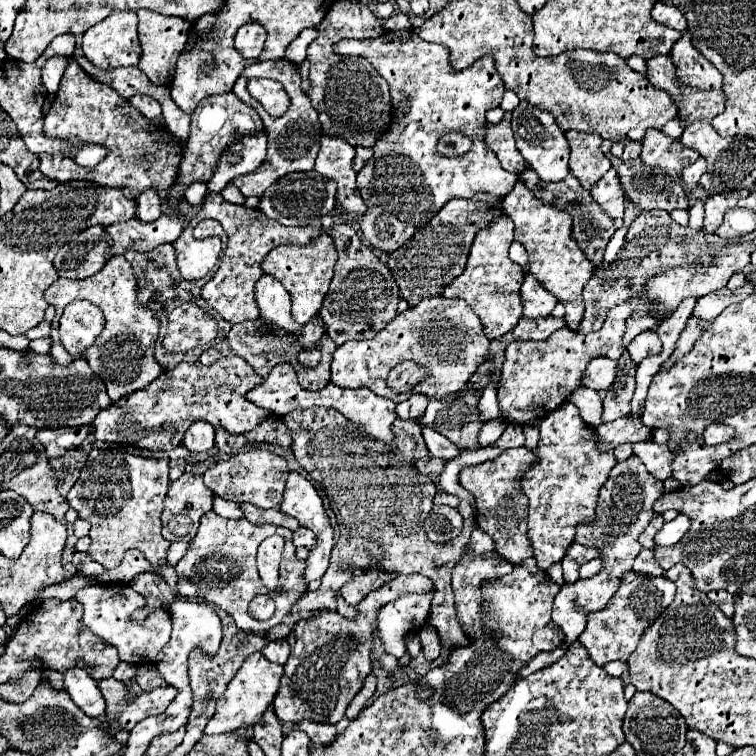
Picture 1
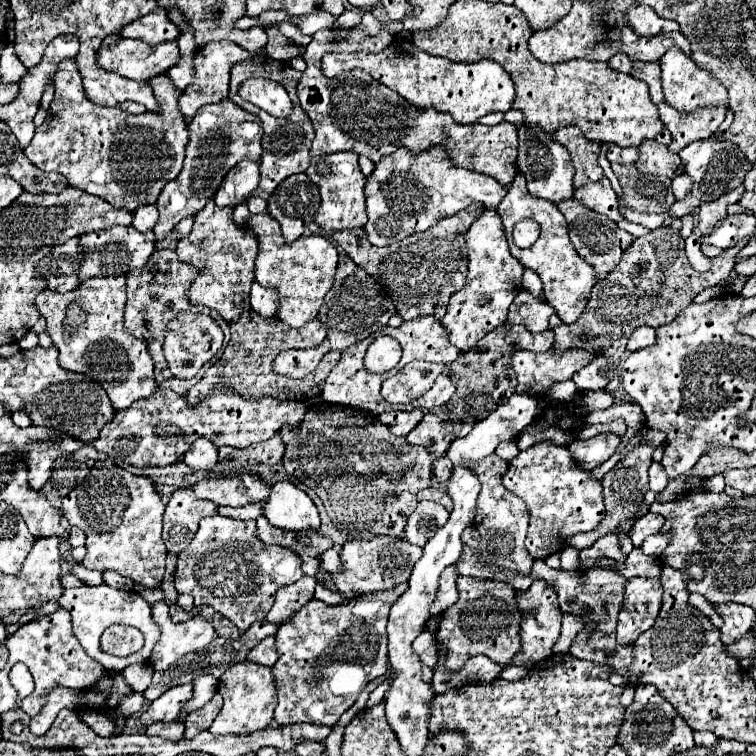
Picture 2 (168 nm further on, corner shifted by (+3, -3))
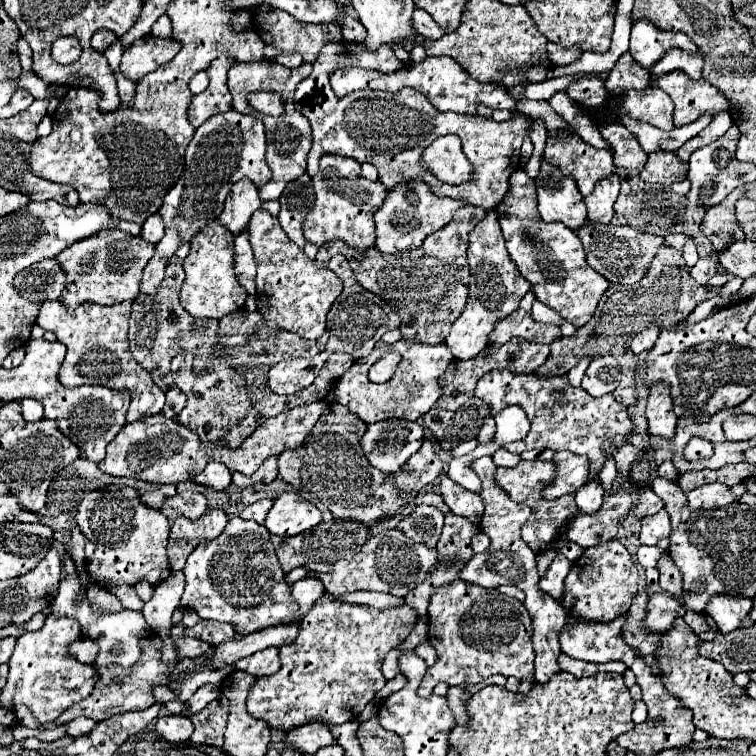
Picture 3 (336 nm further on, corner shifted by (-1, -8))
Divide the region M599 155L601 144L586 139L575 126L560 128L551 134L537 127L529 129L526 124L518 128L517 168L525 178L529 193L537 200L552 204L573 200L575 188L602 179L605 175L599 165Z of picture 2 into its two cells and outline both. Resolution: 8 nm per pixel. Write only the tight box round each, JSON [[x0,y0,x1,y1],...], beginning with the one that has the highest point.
[[516,124,575,204],[551,126,605,188]]

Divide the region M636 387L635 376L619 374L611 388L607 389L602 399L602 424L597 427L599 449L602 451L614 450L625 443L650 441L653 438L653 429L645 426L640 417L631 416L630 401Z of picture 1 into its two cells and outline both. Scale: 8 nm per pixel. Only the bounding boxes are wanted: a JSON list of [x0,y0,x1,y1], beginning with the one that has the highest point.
[[602,374,636,422],[596,413,653,451]]

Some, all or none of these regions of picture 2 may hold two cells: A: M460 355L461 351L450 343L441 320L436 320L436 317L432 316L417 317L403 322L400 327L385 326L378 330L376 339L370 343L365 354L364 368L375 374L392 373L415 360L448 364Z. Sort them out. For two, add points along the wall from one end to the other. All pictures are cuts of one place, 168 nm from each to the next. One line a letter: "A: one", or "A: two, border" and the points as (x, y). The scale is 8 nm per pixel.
A: two, border (377, 335), (391, 335), (400, 344), (402, 352), (394, 368), (395, 370)

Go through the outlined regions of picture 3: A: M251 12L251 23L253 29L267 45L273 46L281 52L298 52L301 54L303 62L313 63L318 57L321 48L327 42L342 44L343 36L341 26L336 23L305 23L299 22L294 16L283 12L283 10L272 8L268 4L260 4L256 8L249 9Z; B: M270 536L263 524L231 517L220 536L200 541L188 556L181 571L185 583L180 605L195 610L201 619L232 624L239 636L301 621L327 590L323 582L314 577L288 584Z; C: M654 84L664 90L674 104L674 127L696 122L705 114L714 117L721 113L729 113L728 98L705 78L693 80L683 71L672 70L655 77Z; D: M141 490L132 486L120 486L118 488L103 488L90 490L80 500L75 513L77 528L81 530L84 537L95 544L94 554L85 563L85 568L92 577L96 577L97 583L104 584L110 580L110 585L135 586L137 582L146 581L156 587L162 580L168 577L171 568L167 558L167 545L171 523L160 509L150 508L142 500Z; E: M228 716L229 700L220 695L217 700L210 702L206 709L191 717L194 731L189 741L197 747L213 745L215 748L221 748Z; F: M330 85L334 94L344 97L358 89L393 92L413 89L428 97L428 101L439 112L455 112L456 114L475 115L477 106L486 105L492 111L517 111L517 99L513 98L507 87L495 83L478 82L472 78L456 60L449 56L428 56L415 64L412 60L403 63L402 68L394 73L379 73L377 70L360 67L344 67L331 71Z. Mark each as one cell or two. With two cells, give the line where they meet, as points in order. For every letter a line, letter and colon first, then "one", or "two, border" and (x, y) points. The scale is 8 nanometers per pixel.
A: one
B: one
C: one
D: one
E: one
F: one

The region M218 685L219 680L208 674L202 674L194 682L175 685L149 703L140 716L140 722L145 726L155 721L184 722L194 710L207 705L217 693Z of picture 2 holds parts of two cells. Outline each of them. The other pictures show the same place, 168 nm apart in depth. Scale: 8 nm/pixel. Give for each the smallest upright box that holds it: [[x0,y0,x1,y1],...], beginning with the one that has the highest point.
[[180,674,219,722],[140,682,193,726]]

